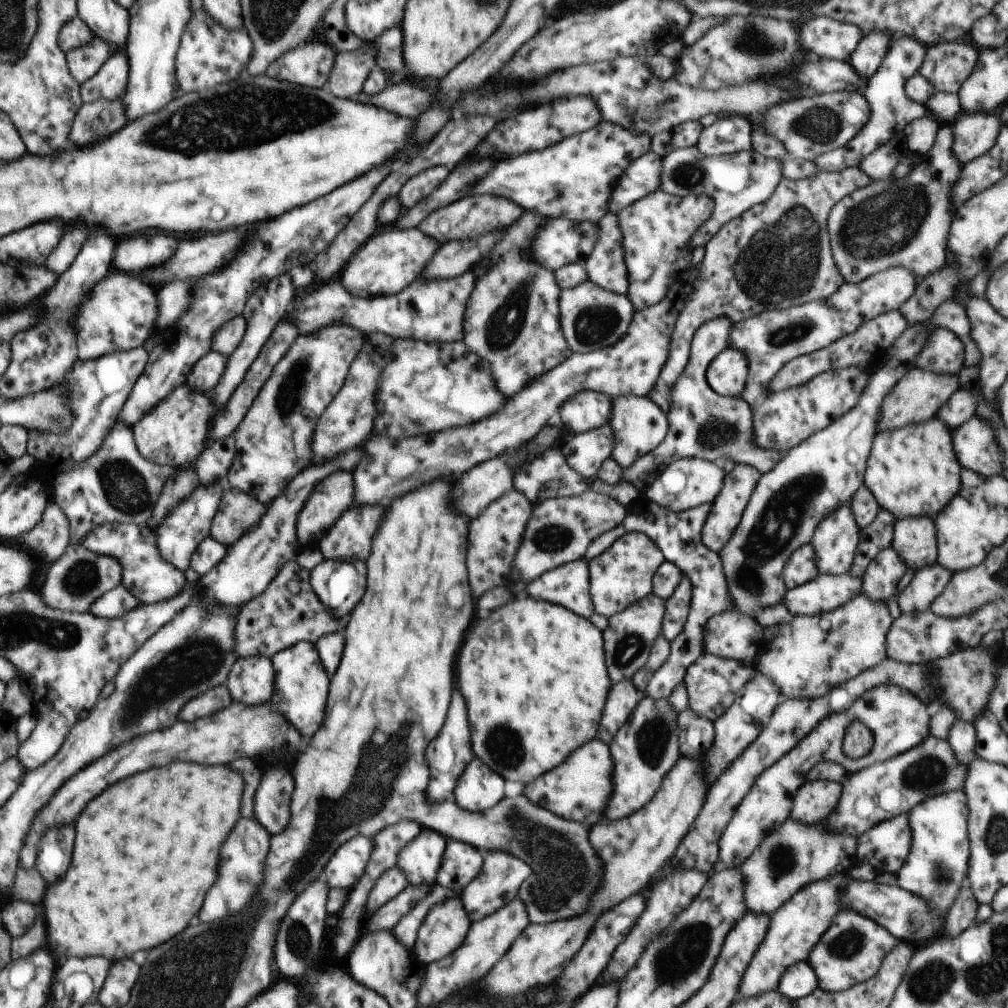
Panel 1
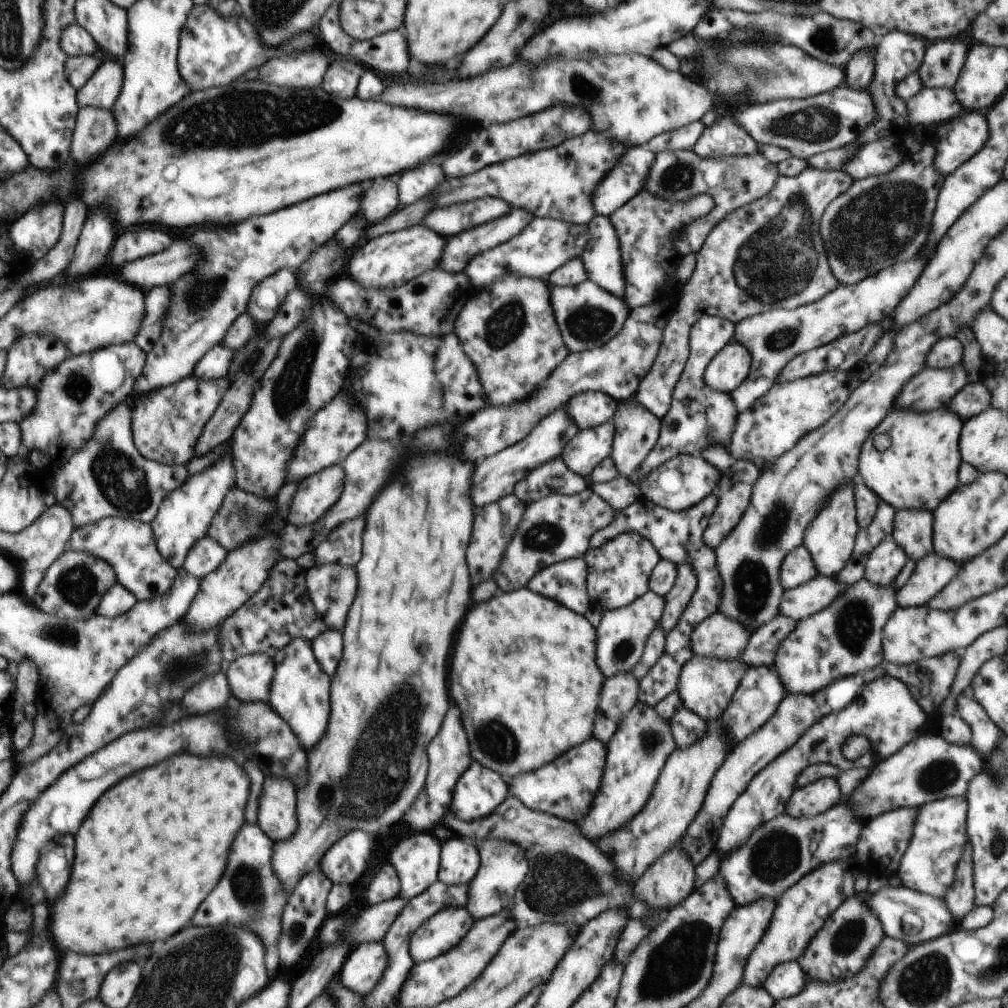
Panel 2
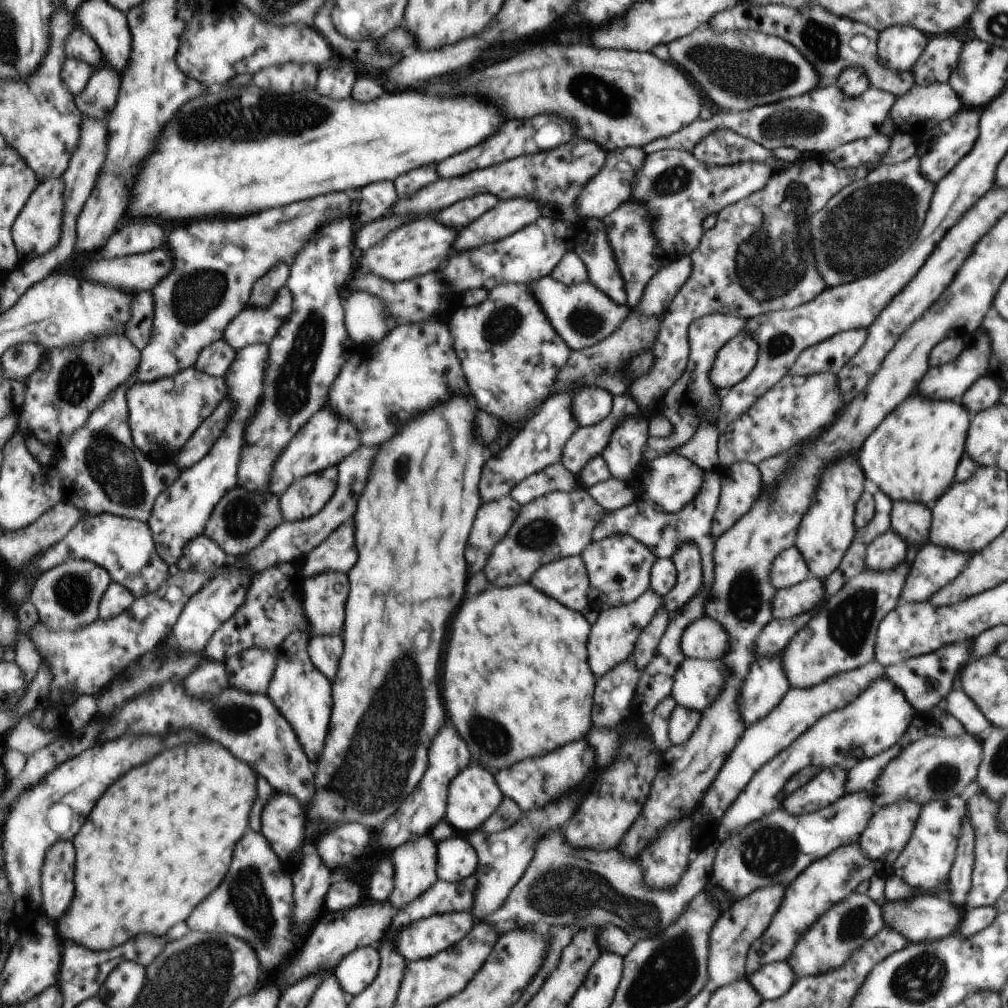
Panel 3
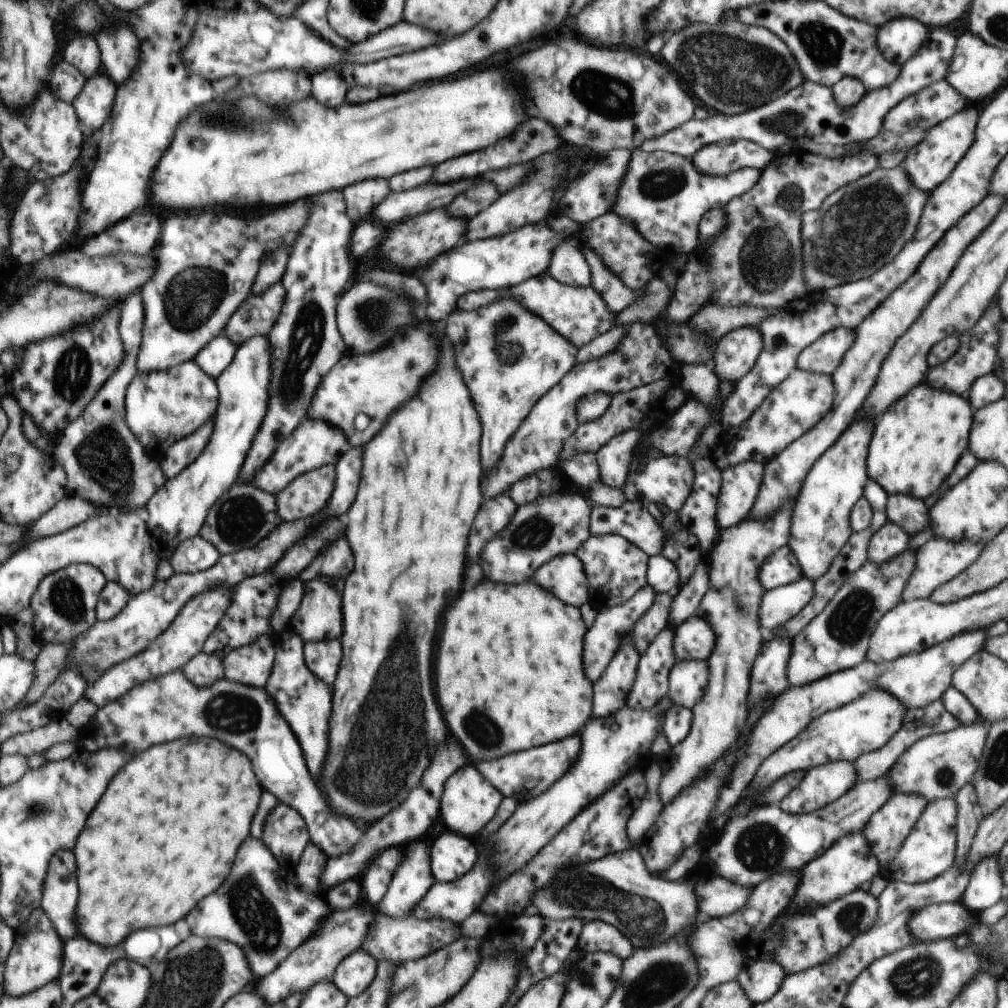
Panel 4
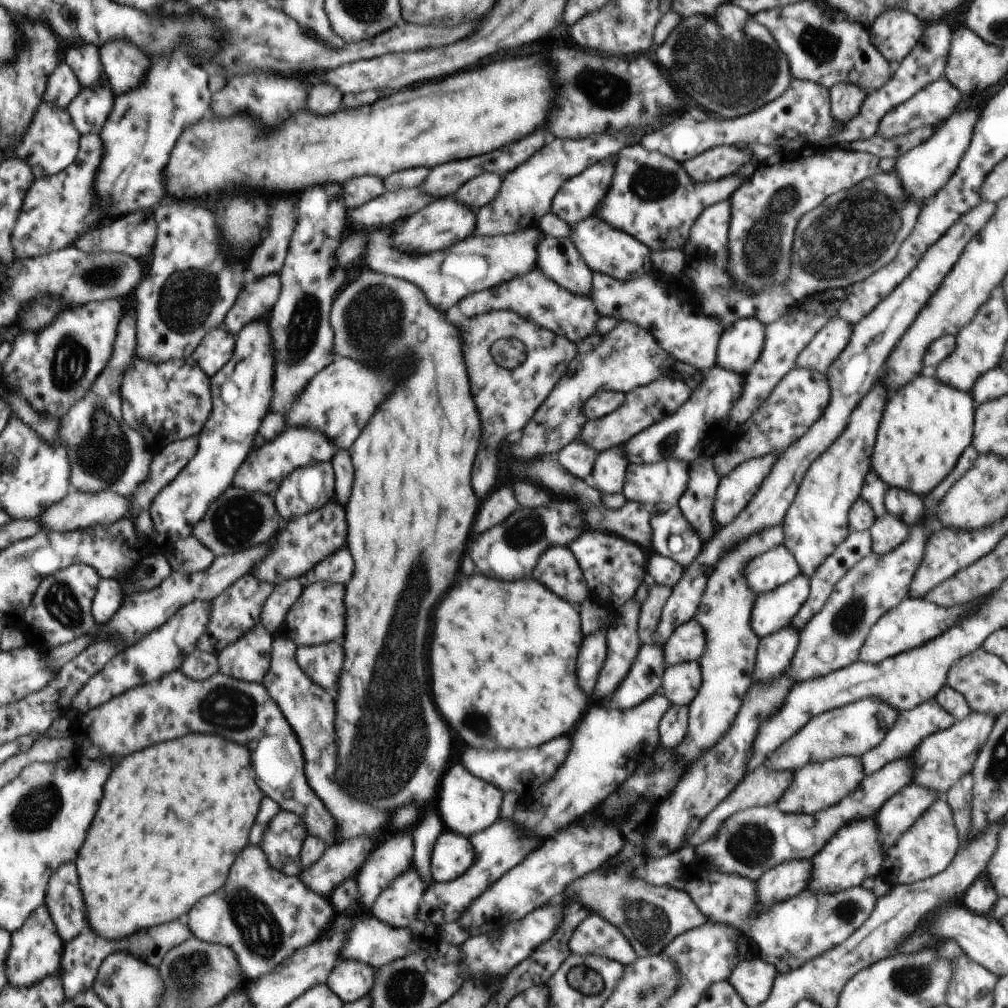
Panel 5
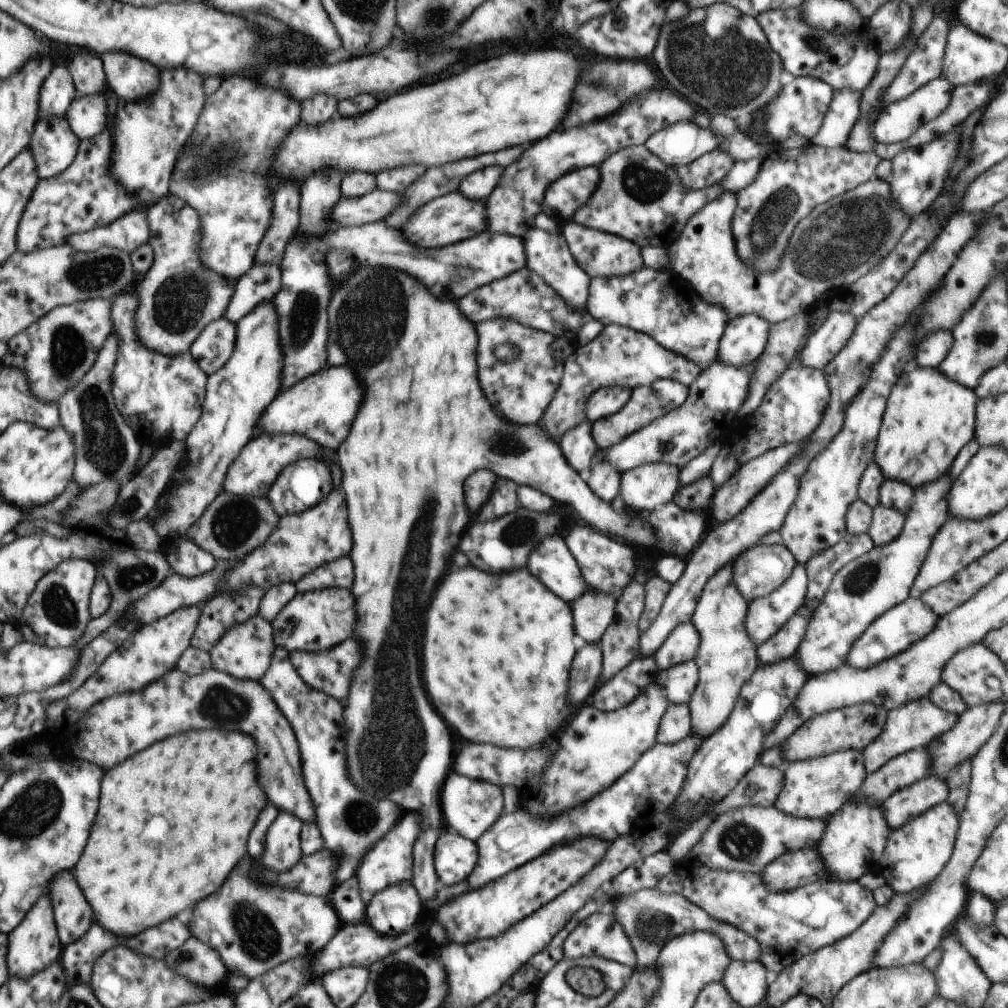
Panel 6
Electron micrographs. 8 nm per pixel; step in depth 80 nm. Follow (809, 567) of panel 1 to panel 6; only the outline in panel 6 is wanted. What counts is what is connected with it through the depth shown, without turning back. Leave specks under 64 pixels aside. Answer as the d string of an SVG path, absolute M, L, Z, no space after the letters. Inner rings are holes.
M758 544L735 558L733 581L742 596L752 602L782 586L797 564L783 544Z

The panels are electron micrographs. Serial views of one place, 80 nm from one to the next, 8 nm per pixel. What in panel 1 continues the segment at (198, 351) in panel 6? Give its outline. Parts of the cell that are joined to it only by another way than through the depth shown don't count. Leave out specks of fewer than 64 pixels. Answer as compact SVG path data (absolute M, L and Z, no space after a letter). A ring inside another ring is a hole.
M210 351L193 366L185 384L199 393L212 392L224 372L226 363L225 355Z

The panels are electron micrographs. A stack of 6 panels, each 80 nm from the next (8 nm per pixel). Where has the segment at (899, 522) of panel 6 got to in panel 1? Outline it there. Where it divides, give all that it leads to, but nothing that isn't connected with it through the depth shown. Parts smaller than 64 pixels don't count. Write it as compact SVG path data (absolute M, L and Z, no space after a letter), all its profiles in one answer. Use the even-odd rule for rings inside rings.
M891 546L885 548L866 567L862 576L862 592L870 597L871 601L886 603L896 594L896 586L906 574L906 570L907 566L899 554Z

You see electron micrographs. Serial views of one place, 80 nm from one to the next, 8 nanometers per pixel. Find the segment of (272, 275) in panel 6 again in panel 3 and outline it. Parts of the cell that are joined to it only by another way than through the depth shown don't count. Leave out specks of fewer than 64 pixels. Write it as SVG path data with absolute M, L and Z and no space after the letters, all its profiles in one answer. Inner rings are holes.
M282 288L278 298L272 302L270 310L244 310L242 318L230 324L225 330L224 340L237 351L253 344L270 344L278 334L282 322L288 320L292 312L292 294Z

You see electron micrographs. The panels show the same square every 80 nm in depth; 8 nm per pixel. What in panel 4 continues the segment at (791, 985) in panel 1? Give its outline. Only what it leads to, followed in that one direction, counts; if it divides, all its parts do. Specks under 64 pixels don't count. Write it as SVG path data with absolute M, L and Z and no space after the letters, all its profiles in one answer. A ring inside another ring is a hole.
M762 960L744 966L737 981L755 1005L770 1000L780 990L786 975L779 962Z

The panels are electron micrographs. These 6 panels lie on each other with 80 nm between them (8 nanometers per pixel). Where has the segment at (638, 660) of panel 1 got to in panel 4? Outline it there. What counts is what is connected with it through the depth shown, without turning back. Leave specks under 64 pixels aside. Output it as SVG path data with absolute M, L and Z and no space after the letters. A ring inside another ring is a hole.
M643 586L629 601L624 604L613 607L605 607L598 610L597 617L593 625L587 630L584 639L584 672L588 678L594 678L592 682L596 682L604 668L611 661L611 658L616 654L619 645L625 635L633 631L634 625L642 618L642 615L651 607L657 593L650 586Z

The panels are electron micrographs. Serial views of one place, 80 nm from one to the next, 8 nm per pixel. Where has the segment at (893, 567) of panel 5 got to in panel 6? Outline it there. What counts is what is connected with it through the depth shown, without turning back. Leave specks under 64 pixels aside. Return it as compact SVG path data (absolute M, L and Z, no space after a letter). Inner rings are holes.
M946 474L937 481L913 489L914 496L911 509L905 514L905 525L896 540L881 547L875 546L870 552L851 560L836 573L822 602L812 612L805 635L795 652L794 658L807 675L829 673L844 665L847 662L847 655L852 645L863 635L870 623L881 617L887 610L894 608L897 604L910 597L910 589L926 558L934 535L950 517L950 512L947 509L947 498L952 482L953 480L949 478L949 474Z

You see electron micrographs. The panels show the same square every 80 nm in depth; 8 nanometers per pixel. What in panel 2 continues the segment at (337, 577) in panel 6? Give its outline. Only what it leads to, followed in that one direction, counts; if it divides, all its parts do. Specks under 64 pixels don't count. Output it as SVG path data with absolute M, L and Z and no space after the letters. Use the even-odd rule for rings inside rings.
M364 514L358 518L352 518L338 525L332 532L319 543L316 548L316 565L339 564L342 566L352 566L360 562L362 558L362 534L364 534Z

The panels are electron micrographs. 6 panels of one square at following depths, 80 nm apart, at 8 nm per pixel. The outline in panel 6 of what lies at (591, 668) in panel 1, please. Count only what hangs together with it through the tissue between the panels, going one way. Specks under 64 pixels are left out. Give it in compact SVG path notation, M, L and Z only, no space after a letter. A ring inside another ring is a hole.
M472 566L450 572L440 582L426 618L422 676L430 700L446 724L468 742L538 748L574 712L568 702L568 674L576 654L574 632L570 604L528 574L526 568L492 576Z

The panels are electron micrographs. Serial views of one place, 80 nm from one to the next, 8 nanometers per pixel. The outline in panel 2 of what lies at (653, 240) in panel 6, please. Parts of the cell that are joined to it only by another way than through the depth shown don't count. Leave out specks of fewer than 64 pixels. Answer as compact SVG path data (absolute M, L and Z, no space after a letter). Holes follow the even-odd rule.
M692 149L679 151L662 151L656 154L644 190L666 199L667 201L686 201L699 194L713 198L714 208L702 218L675 232L673 246L684 256L697 253L714 227L722 222L731 212L766 196L776 184L779 177L777 163L770 162L764 155L726 155L720 158L700 158Z

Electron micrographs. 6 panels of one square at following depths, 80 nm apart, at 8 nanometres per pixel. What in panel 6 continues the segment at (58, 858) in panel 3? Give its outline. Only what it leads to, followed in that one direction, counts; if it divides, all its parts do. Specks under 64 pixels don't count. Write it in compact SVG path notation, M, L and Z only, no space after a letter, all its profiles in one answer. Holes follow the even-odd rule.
M62 872L49 882L49 894L54 894L54 908L58 910L58 934L67 945L76 942L92 926L92 908L86 904L72 872Z

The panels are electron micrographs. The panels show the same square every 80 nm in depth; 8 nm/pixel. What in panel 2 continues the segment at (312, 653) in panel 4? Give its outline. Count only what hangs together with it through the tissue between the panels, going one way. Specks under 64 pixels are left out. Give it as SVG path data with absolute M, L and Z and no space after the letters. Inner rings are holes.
M326 630L320 633L312 642L316 660L320 662L322 670L332 678L336 674L336 668L342 658L342 634L334 630Z

